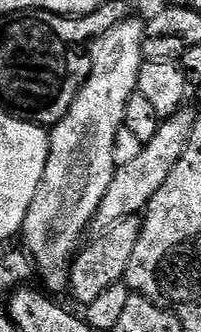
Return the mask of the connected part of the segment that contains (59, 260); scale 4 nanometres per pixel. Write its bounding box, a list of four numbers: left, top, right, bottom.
[21,16,145,292]

